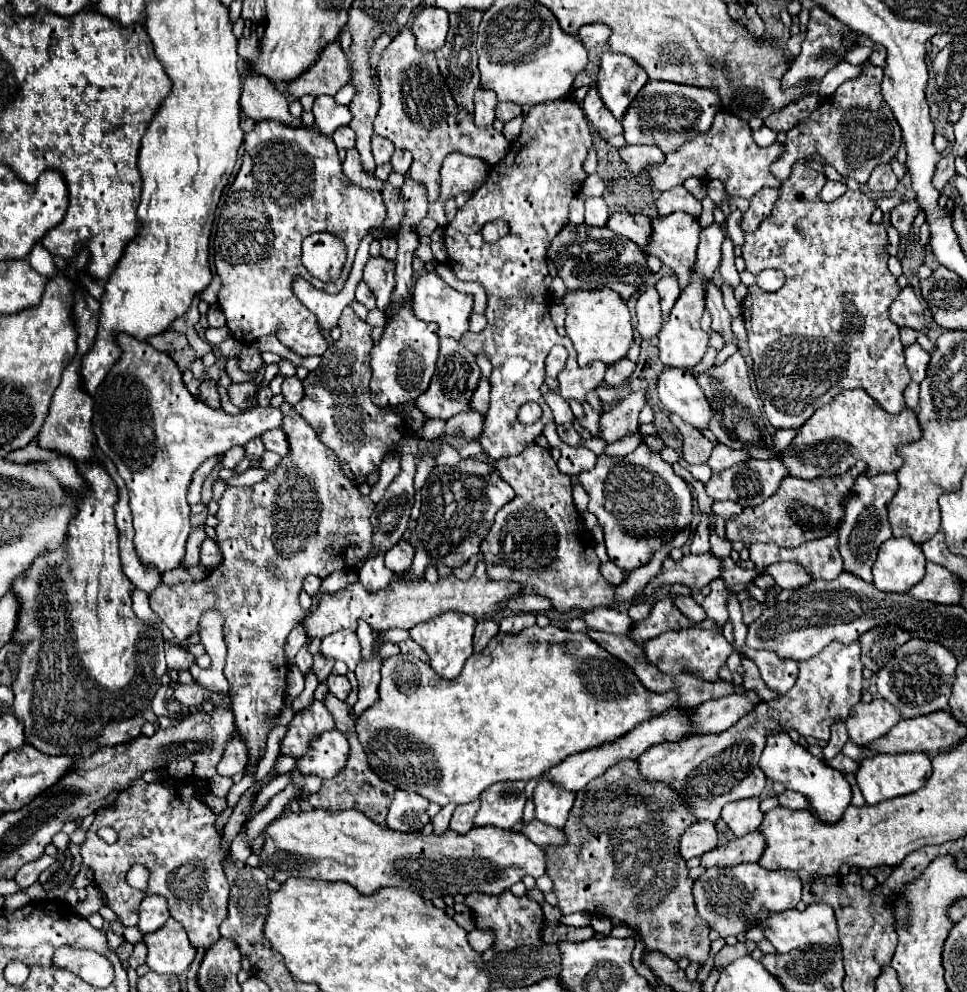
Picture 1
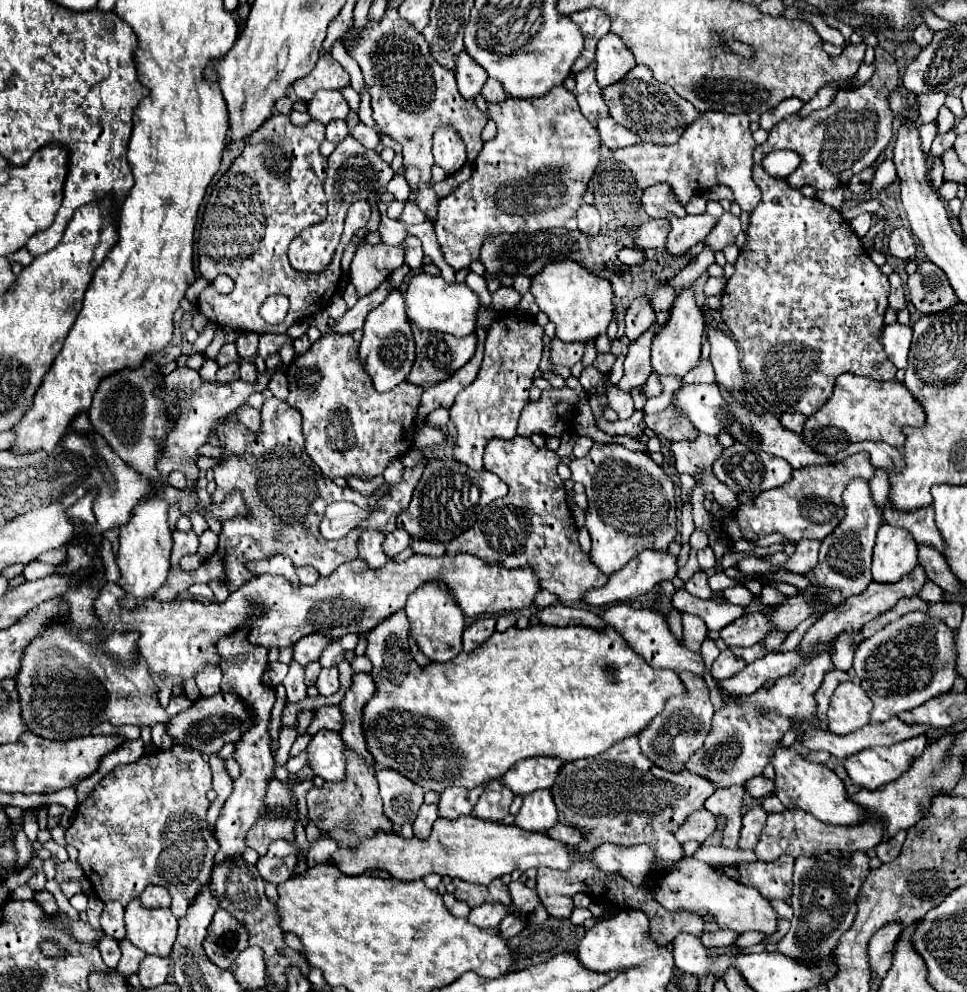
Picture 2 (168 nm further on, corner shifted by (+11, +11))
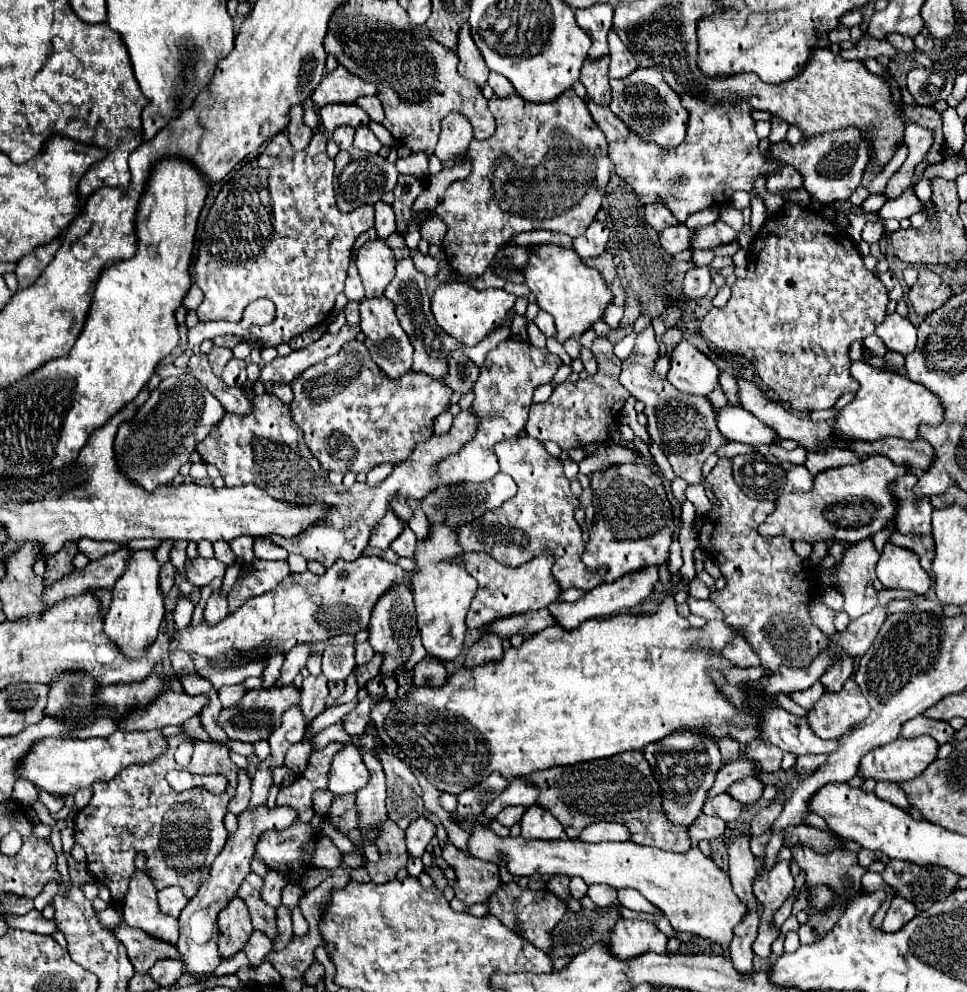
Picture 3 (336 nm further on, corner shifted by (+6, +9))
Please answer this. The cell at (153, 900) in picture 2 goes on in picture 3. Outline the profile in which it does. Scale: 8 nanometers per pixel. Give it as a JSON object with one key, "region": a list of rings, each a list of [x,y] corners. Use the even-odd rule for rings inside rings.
{"region":[[[165,887],[165,889],[161,889],[157,893],[157,899],[159,899],[159,909],[165,915],[171,915],[171,917],[179,917],[181,909],[187,905],[185,895],[177,887]]]}

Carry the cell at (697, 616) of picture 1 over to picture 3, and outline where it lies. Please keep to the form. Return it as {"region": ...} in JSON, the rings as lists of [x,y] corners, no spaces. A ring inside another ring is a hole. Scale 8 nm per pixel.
{"region":[[[689,597],[687,605],[689,605],[689,609],[691,609],[693,615],[701,615],[707,621],[711,621],[711,619],[723,619],[721,609],[717,609],[717,605],[713,605],[713,601],[709,601],[709,599],[707,601],[699,601],[695,597]]]}

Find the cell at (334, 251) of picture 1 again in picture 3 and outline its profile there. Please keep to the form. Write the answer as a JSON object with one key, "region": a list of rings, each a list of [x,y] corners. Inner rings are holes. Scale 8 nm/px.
{"region":[[[357,147],[339,151],[335,157],[335,177],[333,177],[337,207],[347,213],[361,205],[375,205],[383,193],[393,191],[393,187],[397,185],[397,177],[399,177],[399,171],[395,163],[379,155],[369,155]]]}

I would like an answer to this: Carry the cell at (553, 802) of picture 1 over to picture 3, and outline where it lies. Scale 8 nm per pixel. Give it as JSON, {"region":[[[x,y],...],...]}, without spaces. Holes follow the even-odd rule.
{"region":[[[531,805],[521,819],[521,835],[525,839],[563,839],[563,825],[543,807]]]}

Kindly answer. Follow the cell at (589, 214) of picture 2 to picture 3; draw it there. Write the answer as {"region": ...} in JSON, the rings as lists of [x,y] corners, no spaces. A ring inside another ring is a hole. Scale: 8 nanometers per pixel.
{"region":[[[593,221],[581,237],[573,239],[573,249],[583,259],[597,257],[607,249],[607,239],[609,239],[609,231],[607,231],[605,223]]]}

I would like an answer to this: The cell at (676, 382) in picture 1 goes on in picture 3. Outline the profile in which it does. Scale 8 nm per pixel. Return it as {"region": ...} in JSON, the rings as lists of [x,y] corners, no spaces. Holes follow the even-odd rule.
{"region":[[[725,403],[723,407],[715,409],[715,425],[719,433],[729,441],[769,445],[773,439],[779,439],[777,435],[773,435],[773,429],[763,425],[755,415],[751,415],[741,405],[733,403]]]}

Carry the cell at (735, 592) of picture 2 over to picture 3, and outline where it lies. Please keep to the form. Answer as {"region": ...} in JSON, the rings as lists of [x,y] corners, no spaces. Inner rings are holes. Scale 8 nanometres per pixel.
{"region":[[[695,575],[695,577],[689,581],[689,595],[695,597],[695,599],[709,599],[711,591],[709,591],[709,587]]]}

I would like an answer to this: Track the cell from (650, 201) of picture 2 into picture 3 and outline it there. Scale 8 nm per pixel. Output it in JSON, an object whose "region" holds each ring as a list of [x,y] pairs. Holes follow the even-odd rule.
{"region":[[[663,203],[645,205],[645,219],[655,231],[661,231],[669,225],[679,225],[679,221],[673,217],[673,213]]]}

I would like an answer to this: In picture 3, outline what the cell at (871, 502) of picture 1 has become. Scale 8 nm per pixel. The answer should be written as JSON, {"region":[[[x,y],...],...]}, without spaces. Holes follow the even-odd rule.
{"region":[[[865,537],[857,543],[849,543],[843,547],[843,559],[831,569],[829,575],[823,575],[819,577],[819,581],[823,585],[831,585],[835,587],[843,597],[845,597],[845,605],[843,609],[847,611],[847,615],[851,619],[857,619],[865,613],[869,613],[875,605],[877,605],[877,593],[873,589],[873,581],[877,579],[875,575],[875,565],[879,561],[879,551],[875,549],[873,545],[873,539],[871,537]]]}

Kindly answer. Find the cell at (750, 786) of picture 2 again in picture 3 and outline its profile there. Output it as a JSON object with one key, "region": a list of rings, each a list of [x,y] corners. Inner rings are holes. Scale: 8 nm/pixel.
{"region":[[[745,777],[743,781],[735,781],[729,787],[729,795],[741,801],[743,805],[755,803],[763,797],[763,783],[757,777]]]}

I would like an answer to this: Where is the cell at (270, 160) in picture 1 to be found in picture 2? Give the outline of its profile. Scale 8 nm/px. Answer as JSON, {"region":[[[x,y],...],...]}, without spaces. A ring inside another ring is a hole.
{"region":[[[272,115],[264,127],[254,131],[246,139],[246,147],[242,155],[232,163],[232,167],[220,177],[220,181],[214,185],[212,195],[204,207],[204,217],[202,217],[202,227],[198,233],[198,273],[200,277],[208,279],[208,287],[200,293],[198,297],[198,311],[218,323],[232,327],[236,331],[270,331],[270,333],[284,333],[294,321],[298,319],[308,319],[316,315],[318,311],[326,309],[330,303],[332,295],[336,293],[338,281],[340,281],[340,257],[344,247],[352,241],[354,233],[362,229],[368,219],[370,219],[370,205],[368,201],[356,201],[344,221],[344,233],[340,237],[340,243],[334,251],[332,263],[320,271],[320,273],[302,273],[292,269],[288,263],[288,245],[290,241],[302,233],[302,229],[322,223],[326,219],[326,195],[324,195],[324,177],[326,177],[326,157],[320,155],[318,147],[324,141],[324,125],[310,121],[304,127],[296,127],[290,123],[286,115]],[[218,275],[228,275],[234,281],[234,289],[228,295],[222,295],[214,289],[212,281]],[[270,295],[284,295],[290,299],[290,309],[288,315],[282,323],[278,325],[268,325],[260,317],[260,307],[266,297]]]}

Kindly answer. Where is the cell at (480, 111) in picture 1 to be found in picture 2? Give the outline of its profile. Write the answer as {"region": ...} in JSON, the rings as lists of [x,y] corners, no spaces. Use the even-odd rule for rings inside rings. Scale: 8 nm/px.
{"region":[[[462,51],[460,57],[456,57],[456,81],[464,99],[474,99],[480,93],[486,79],[486,71],[470,55],[466,55],[466,51]]]}

